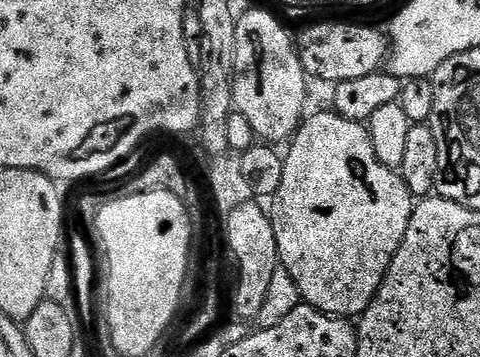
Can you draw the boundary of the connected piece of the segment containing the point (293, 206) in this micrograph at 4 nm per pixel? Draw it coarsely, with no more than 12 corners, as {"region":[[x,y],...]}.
{"region":[[300,124],[269,201],[306,304],[355,319],[416,202],[366,124]]}

